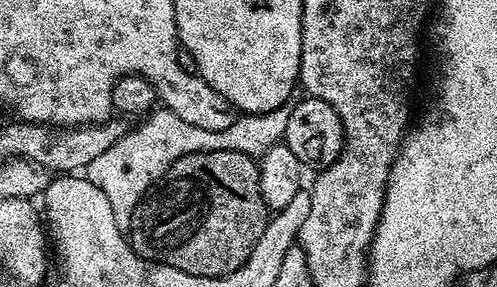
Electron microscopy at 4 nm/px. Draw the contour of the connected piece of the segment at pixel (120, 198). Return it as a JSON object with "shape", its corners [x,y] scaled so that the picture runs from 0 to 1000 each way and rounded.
{"shape":[[[573,366],[517,401],[483,394],[455,449],[398,449],[398,436],[366,422],[358,394],[314,380],[288,422],[276,425],[282,432],[268,456],[266,446],[252,453],[249,474],[229,491],[213,533],[189,547],[189,561],[181,561],[173,585],[173,613],[213,672],[235,791],[249,812],[256,808],[278,700],[330,613],[334,589],[350,575],[350,561],[382,533],[433,526],[495,533],[507,554],[521,557],[547,509],[567,498],[586,390],[588,373]]]}

